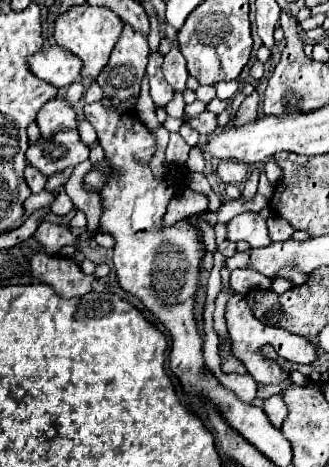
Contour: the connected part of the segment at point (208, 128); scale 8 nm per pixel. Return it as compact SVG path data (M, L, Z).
M203 111L199 117L189 119L187 123L189 123L193 129L197 129L201 135L211 135L213 131L219 129L217 115L213 115L213 113L209 113L209 111Z

